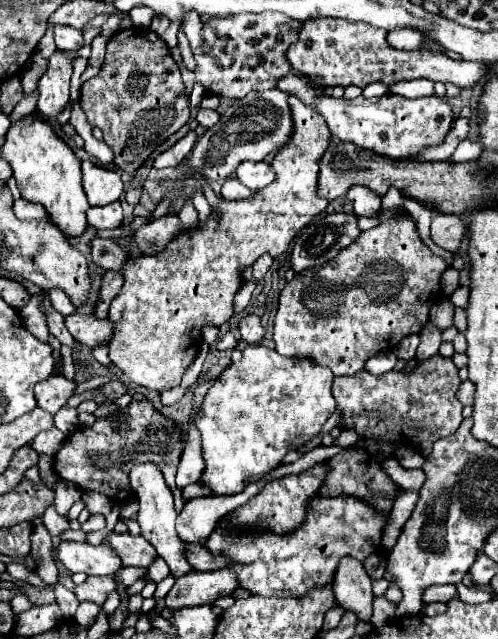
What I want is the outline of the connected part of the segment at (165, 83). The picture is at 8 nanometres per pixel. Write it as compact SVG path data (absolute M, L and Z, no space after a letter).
M145 27L121 29L109 39L103 67L97 77L83 83L79 105L87 121L103 131L103 141L113 151L113 165L129 175L191 117L177 63L165 41Z

